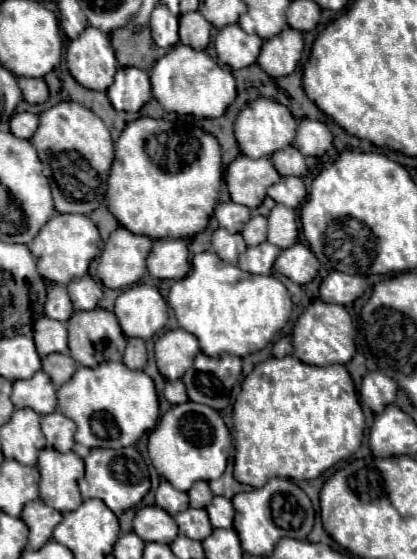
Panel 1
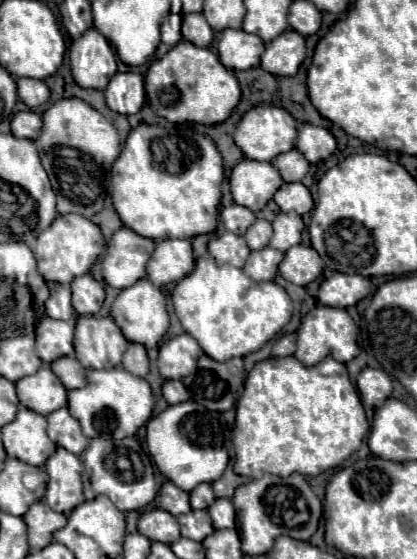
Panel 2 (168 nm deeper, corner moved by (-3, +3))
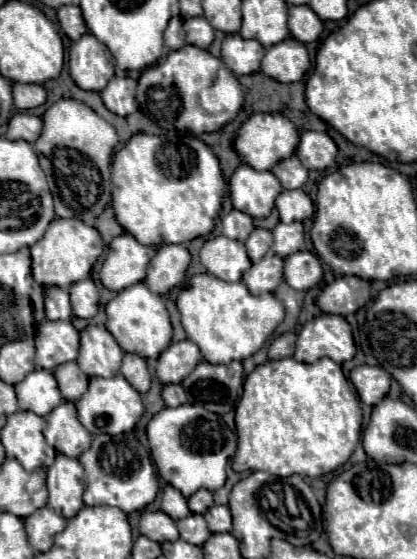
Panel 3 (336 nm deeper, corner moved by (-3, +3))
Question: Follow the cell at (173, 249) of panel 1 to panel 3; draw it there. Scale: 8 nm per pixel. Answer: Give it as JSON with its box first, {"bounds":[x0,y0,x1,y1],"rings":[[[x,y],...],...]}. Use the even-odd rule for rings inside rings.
{"bounds":[145,245,191,295],"rings":[[[161,245],[149,263],[145,277],[147,287],[157,295],[169,293],[185,283],[189,263],[191,255],[183,245]]]}

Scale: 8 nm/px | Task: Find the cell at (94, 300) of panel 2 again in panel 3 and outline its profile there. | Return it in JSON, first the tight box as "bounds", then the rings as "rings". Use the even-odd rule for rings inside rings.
{"bounds":[71,279,99,319],"rings":[[[91,279],[71,285],[71,307],[75,317],[81,317],[81,319],[91,319],[97,315],[99,291]]]}

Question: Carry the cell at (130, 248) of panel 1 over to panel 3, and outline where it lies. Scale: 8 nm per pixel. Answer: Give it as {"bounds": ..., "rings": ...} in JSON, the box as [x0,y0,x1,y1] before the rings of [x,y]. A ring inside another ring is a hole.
{"bounds":[101,233,155,291],"rings":[[[123,233],[109,243],[107,259],[101,267],[101,283],[111,291],[121,291],[145,279],[149,259],[155,255],[153,247],[141,245],[133,235]]]}

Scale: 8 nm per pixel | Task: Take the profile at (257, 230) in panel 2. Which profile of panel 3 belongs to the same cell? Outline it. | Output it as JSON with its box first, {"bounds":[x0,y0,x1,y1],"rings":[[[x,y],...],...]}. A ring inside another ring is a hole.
{"bounds":[245,229,273,263],"rings":[[[255,229],[249,239],[245,241],[247,247],[247,255],[253,263],[257,263],[257,259],[261,259],[273,245],[273,235],[267,229]]]}

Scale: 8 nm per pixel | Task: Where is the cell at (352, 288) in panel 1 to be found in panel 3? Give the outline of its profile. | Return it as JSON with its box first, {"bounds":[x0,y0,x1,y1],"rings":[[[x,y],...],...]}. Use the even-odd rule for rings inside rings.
{"bounds":[317,277,369,315],"rings":[[[339,277],[323,289],[317,305],[323,313],[349,315],[363,307],[369,299],[369,281],[361,277]]]}

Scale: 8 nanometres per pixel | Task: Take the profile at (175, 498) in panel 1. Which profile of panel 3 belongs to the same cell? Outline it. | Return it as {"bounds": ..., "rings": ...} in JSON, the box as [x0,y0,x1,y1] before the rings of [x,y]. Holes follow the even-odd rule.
{"bounds":[161,485,191,519],"rings":[[[167,485],[163,489],[163,495],[161,495],[161,511],[165,511],[171,519],[183,519],[185,515],[191,515],[189,507],[187,507],[187,499],[171,485]]]}

